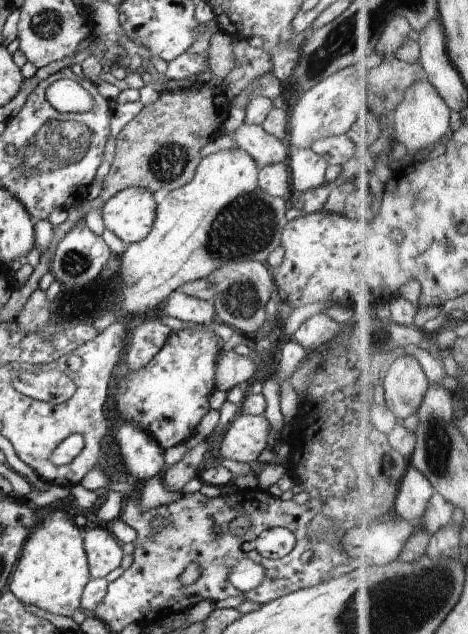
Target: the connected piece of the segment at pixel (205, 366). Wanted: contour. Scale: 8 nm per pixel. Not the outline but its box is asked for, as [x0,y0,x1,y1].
[114,328,224,449]

